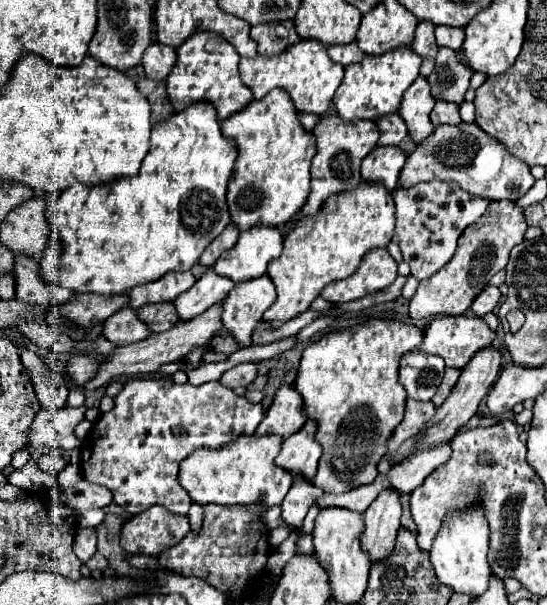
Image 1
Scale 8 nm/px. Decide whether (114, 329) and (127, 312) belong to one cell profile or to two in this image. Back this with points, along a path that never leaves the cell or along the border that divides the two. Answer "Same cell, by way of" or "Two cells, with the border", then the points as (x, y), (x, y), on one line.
Same cell, by way of (110, 324)

